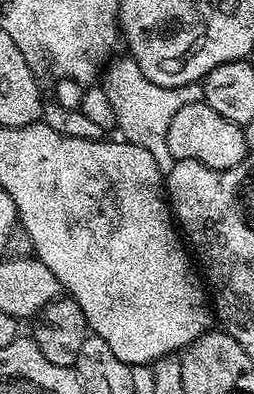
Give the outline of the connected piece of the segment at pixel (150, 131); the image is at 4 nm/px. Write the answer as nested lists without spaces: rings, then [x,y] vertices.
[[[114,59],[103,72],[103,87],[117,119],[116,131],[130,144],[143,146],[143,150],[147,150],[147,154],[155,158],[155,166],[159,166],[159,170],[167,174],[173,169],[174,162],[167,146],[167,132],[171,130],[171,120],[175,118],[175,114],[179,114],[183,106],[202,103],[202,85],[195,83],[178,88],[155,86],[155,82],[151,82],[151,78],[147,78],[143,70],[139,70],[133,59],[124,59]]]

